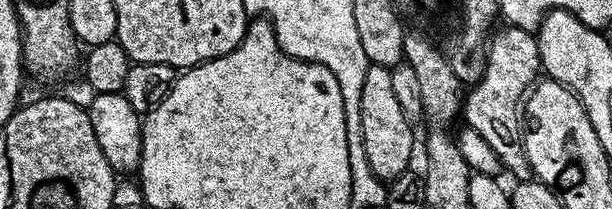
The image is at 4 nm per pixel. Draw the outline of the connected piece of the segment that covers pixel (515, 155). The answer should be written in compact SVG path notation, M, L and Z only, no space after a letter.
M509 25L503 29L497 29L487 43L484 75L469 89L472 90L469 94L467 91L462 102L462 118L468 121L465 122L467 129L478 132L478 136L482 136L482 140L494 148L501 167L505 171L509 170L513 179L528 180L533 177L533 173L524 155L522 114L516 111L516 105L519 102L521 105L526 91L537 81L542 67L533 31Z

